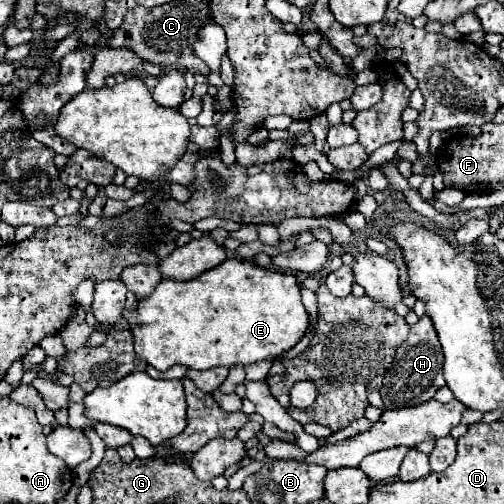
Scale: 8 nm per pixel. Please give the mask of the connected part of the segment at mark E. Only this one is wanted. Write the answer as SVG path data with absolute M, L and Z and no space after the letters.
M227 258L217 268L185 282L163 278L157 288L145 296L145 300L137 302L133 312L125 312L125 320L133 332L137 356L161 372L175 364L193 370L207 370L215 366L231 368L233 364L253 364L265 358L275 358L281 352L291 350L309 326L309 314L301 302L297 276L257 266L245 258Z

